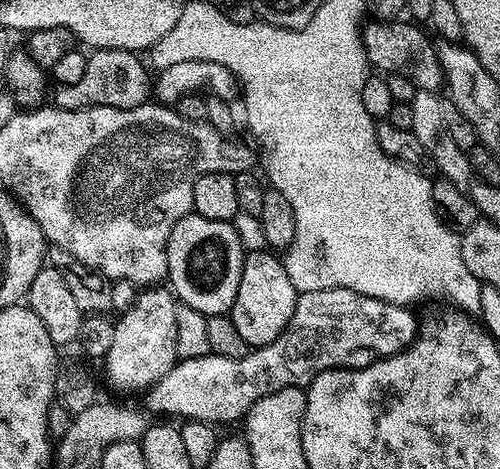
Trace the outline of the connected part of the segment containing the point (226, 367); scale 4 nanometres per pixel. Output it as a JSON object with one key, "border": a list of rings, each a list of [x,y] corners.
{"border":[[[338,287],[298,292],[289,325],[285,325],[283,332],[272,343],[248,350],[247,355],[240,359],[212,354],[179,359],[171,372],[150,388],[151,403],[159,411],[181,415],[181,419],[185,421],[200,419],[203,423],[220,425],[219,423],[231,423],[234,419],[242,420],[253,404],[261,401],[261,397],[269,397],[269,393],[277,393],[277,389],[306,388],[326,371],[368,367],[384,355],[395,355],[402,351],[417,334],[417,319],[415,323],[414,317],[407,311],[410,310],[406,306],[365,297],[365,293],[357,293],[353,289]]]}

